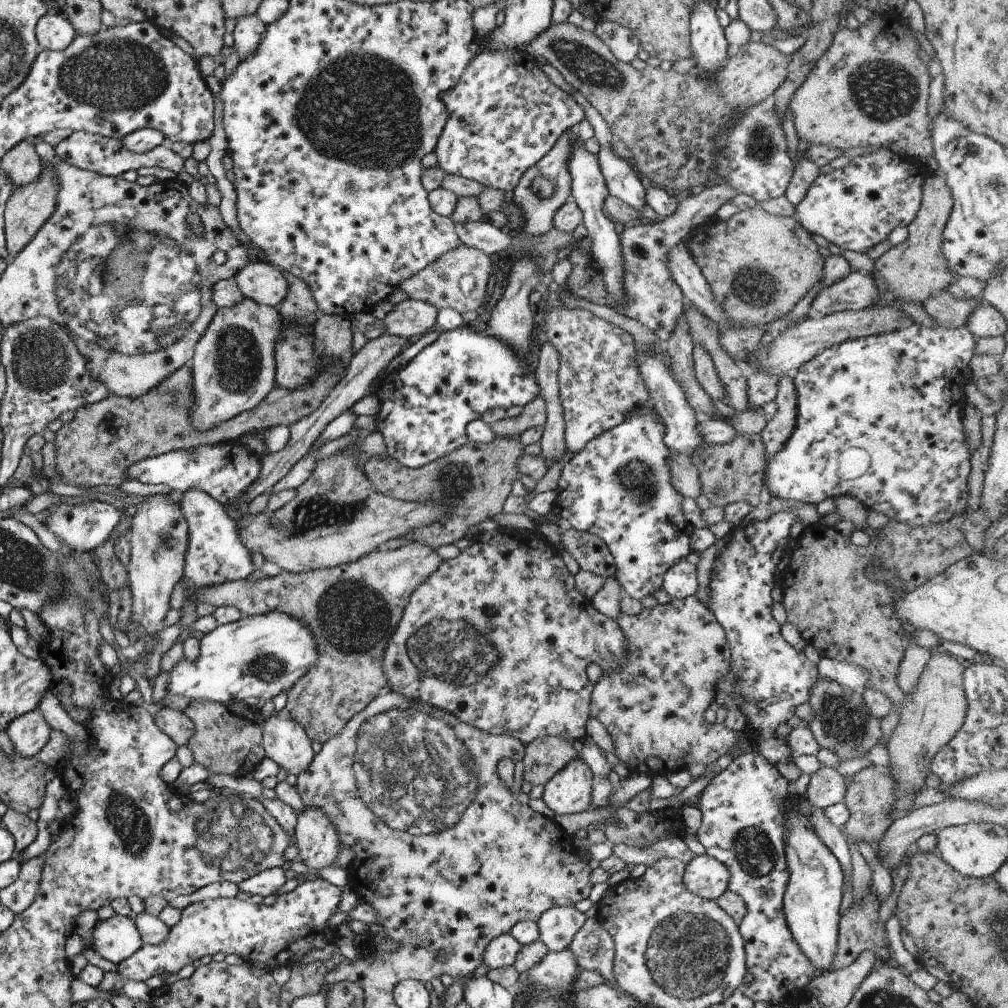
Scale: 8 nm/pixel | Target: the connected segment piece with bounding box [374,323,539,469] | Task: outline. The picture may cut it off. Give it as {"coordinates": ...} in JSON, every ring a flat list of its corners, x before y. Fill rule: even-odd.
{"coordinates":[[477,323,441,332,405,366,382,377,377,386,379,412,374,417,376,431,381,434,386,454,399,464,413,469,463,446,468,441,465,426,471,420,479,419,486,410,525,406,539,394,537,380,534,373,527,370,526,362,513,354,507,344,495,336,489,336]]}

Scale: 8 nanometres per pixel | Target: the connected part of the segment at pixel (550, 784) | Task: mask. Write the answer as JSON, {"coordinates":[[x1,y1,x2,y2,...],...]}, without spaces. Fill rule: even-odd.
{"coordinates":[[580,757,573,758,544,784,540,798,545,806,557,816,583,812,583,810,588,810,591,807,591,780,592,774,589,766]]}

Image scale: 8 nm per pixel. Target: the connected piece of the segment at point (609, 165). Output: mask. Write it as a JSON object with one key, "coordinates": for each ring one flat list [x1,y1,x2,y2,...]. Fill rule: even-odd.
{"coordinates":[[579,92,570,95,585,112,585,119,594,130,594,136,599,143,596,154,598,165,602,171,608,194,619,198,641,212,645,204,646,183,641,179,629,160,616,156,611,148,611,132,599,112,597,112]]}

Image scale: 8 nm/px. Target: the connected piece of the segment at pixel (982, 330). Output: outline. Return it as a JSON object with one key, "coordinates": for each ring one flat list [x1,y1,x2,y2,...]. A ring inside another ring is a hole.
{"coordinates":[[979,300,978,304,971,310,971,314,965,320,965,328,973,334,976,339,1001,336,1007,325,1003,317,993,306]]}

